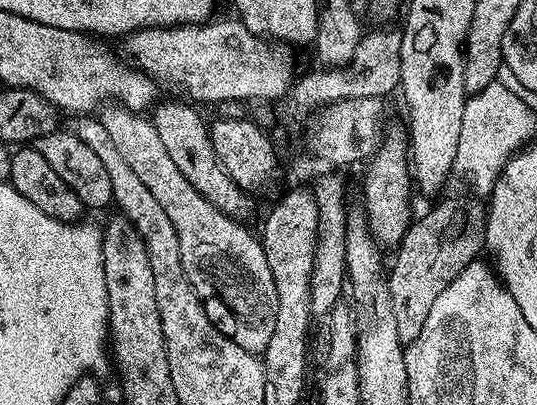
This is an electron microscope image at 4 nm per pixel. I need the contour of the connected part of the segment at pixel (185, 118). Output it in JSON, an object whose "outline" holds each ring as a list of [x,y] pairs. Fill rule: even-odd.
{"outline":[[[186,100],[162,101],[150,110],[149,119],[153,127],[157,127],[157,135],[161,135],[161,143],[165,146],[169,159],[177,163],[177,171],[181,171],[181,175],[185,175],[185,179],[193,183],[195,190],[224,215],[242,218],[242,213],[247,209],[248,194],[240,189],[238,183],[221,167],[213,151],[208,122],[203,122],[202,115],[195,110],[198,108]]]}

